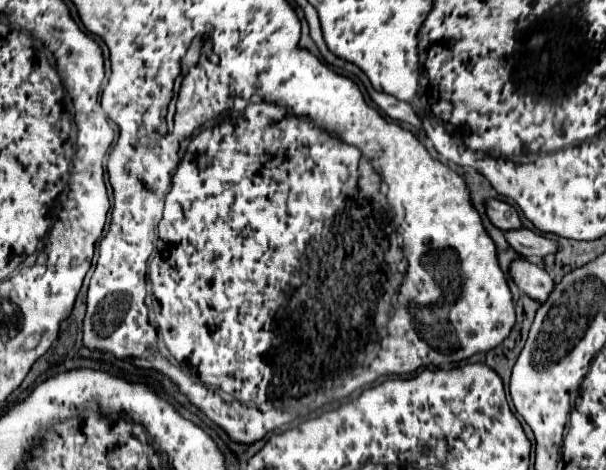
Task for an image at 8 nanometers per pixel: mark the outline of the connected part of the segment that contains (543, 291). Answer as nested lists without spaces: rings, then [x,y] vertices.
[[[516,257],[510,263],[510,277],[514,279],[520,291],[524,291],[528,297],[536,301],[546,301],[546,297],[552,293],[554,287],[554,281],[544,267],[532,265],[522,257]]]

